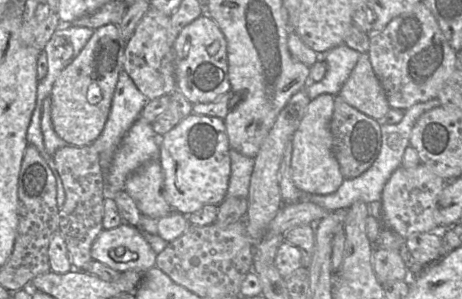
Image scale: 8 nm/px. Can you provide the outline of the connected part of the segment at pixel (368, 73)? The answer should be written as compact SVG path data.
M367 53L361 54L338 95L349 105L375 120L382 120L390 110L385 91Z

